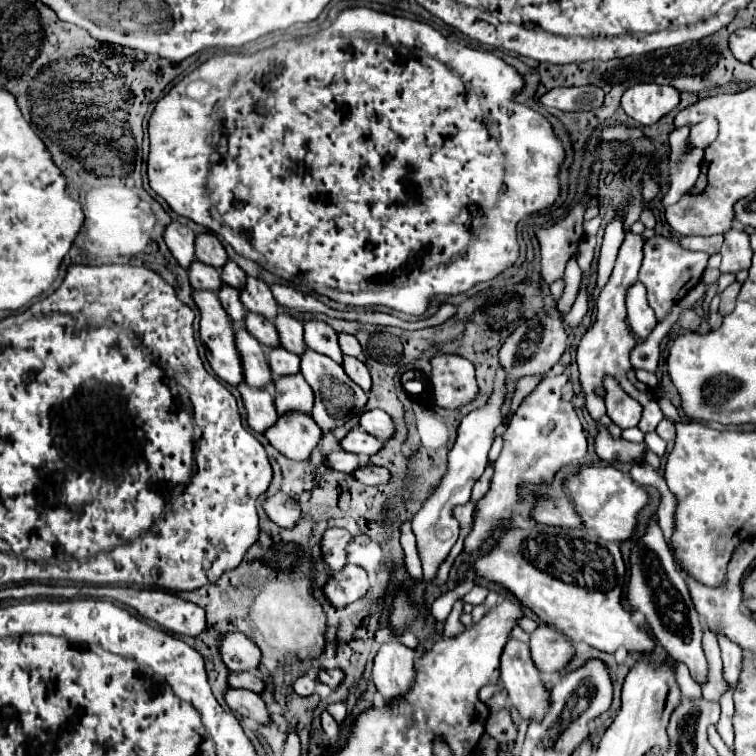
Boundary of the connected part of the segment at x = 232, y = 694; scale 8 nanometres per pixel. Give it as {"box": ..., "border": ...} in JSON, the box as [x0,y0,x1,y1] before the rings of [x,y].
{"box":[225,689,271,725],"border":[[[229,689],[229,693],[225,693],[225,701],[231,707],[231,711],[241,715],[243,719],[253,719],[259,725],[271,723],[271,713],[257,693],[249,693],[245,689],[241,689],[241,691]]]}

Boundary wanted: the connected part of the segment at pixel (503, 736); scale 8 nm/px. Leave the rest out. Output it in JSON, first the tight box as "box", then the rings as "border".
{"box":[485,707,517,743],"border":[[[503,707],[497,713],[489,713],[485,721],[485,731],[495,737],[499,743],[513,743],[517,737],[517,725],[513,723],[509,707]]]}

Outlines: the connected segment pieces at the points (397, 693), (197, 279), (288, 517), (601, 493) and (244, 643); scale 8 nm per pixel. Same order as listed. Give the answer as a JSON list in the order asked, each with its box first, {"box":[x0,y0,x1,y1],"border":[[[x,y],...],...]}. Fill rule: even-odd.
[{"box":[373,641,415,705],"border":[[[391,641],[381,645],[375,655],[373,683],[383,695],[383,703],[391,705],[397,697],[403,697],[415,683],[415,653],[413,649]]]},{"box":[189,261,223,291],"border":[[[195,261],[189,269],[189,281],[191,281],[191,287],[201,291],[219,291],[223,281],[221,281],[221,275],[217,269],[209,269],[209,265],[201,265],[201,261]]]},{"box":[263,493,301,529],"border":[[[277,493],[277,495],[269,497],[269,499],[265,499],[263,501],[263,509],[267,511],[269,519],[273,523],[277,523],[279,527],[291,529],[301,519],[301,507],[299,507],[299,503],[295,503],[295,499],[291,499],[285,493]]]},{"box":[565,465,651,541],"border":[[[613,465],[605,467],[587,467],[579,475],[573,475],[565,481],[567,495],[575,499],[577,513],[581,515],[587,529],[595,531],[607,541],[627,541],[635,535],[637,515],[649,503],[651,495],[637,485],[629,475],[615,469]]]},{"box":[219,633,261,673],"border":[[[241,633],[225,635],[219,651],[221,651],[221,657],[223,657],[225,665],[233,673],[255,671],[259,667],[259,663],[261,663],[259,647],[249,637],[245,637]]]}]

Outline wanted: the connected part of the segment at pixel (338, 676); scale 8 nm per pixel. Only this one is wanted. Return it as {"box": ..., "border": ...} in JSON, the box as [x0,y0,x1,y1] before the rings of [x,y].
{"box":[319,669,345,687],"border":[[[321,669],[319,671],[319,681],[329,685],[329,687],[339,687],[343,683],[343,677],[345,677],[345,673],[341,669],[331,669],[331,671],[329,669]]]}

